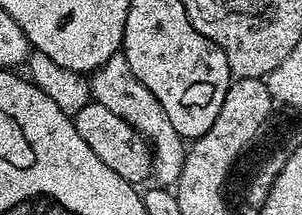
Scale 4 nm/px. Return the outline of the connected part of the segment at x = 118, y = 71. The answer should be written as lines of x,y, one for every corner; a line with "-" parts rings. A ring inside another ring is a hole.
119,54
108,58
89,77
90,94
93,103
105,106
116,114
116,118
124,118
128,126
132,126
135,132
139,132
146,143
149,144
152,153
152,176
159,185
174,186
177,185
180,178
180,170
184,166
184,158
188,147
187,141
168,122
168,114
164,114
164,106
156,102
152,90
132,74
132,66
128,66
126,57
-
158,179
158,180
157,180

